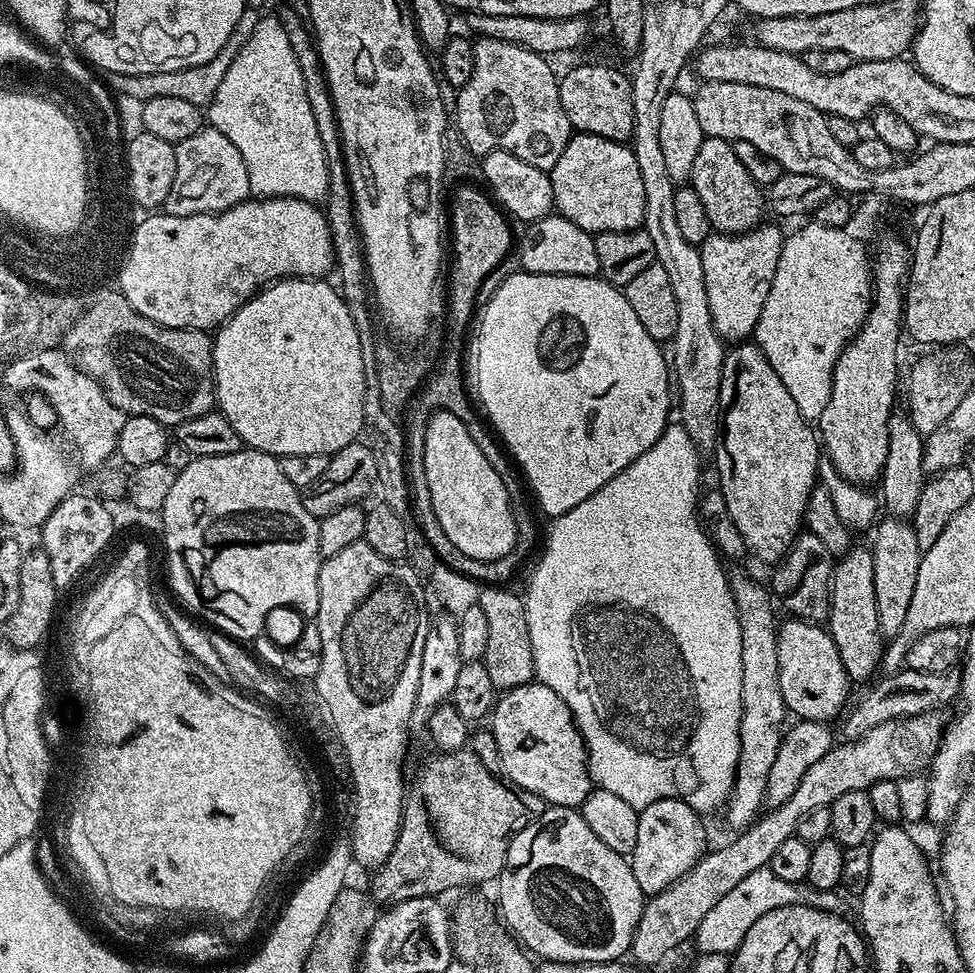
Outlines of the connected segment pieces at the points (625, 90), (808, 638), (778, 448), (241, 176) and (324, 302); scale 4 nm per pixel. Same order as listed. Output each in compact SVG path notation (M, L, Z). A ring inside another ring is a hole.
M576 64L559 77L562 110L576 132L601 136L607 140L631 141L634 130L632 81L608 64Z
M788 618L777 627L778 686L782 686L784 707L800 720L832 722L845 711L850 681L846 666L842 666L842 654L834 646L834 638L827 627L810 620Z
M740 342L725 351L720 402L724 407L722 431L714 449L716 472L720 475L718 490L724 496L730 518L734 518L734 526L738 526L738 534L742 534L745 549L772 566L784 559L802 531L808 499L818 484L816 471L820 468L820 456L822 460L822 441L817 429L802 418L794 398L782 386L782 378L774 374L774 366L770 366L755 342Z
M205 126L198 134L175 145L176 169L174 186L164 199L162 208L169 216L193 216L207 212L224 212L250 196L250 174L238 146L216 128Z
M285 278L260 289L252 299L215 329L212 341L212 374L216 378L215 407L238 430L241 445L265 452L277 458L290 454L322 454L329 457L333 452L342 450L347 444L357 443L364 430L364 361L360 345L360 335L350 318L350 310L344 305L339 291L328 285L324 278Z

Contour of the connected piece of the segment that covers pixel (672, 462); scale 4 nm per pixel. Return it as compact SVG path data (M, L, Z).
M679 422L669 423L663 434L658 438L658 442L654 442L654 446L650 446L650 450L646 450L646 454L634 458L634 462L630 462L630 466L626 466L626 470L622 470L617 476L610 478L610 482L606 482L606 486L602 486L602 490L594 490L594 494L590 494L590 498L586 498L586 502L578 502L578 506L574 506L574 510L555 517L551 521L552 529L548 532L548 541L544 544L544 553L541 554L540 561L537 562L536 569L533 570L532 577L528 580L528 593L523 593L522 596L526 610L526 626L530 626L530 646L534 650L535 679L539 683L550 686L550 690L554 690L554 694L558 694L558 698L562 698L562 702L566 702L566 706L570 706L572 716L576 719L576 725L580 728L580 733L584 739L584 745L588 748L588 773L593 785L602 790L610 790L610 794L615 794L616 797L622 798L625 802L630 802L630 806L634 806L638 810L650 806L650 802L658 802L662 798L674 798L686 802L694 811L701 814L712 812L719 804L721 807L731 796L732 783L736 781L736 767L740 761L742 634L738 626L738 614L736 613L736 603L732 597L729 573L724 573L723 566L716 561L716 556L718 557L717 549L698 519L698 493L701 491L700 459L702 459L701 453L694 446L690 434L686 434L683 424Z

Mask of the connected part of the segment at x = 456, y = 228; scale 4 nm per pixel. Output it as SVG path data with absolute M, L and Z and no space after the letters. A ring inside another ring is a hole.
M460 186L460 187L457 187L457 188L460 188L460 189L458 189L457 192L454 193L453 196L452 196L452 252L453 252L453 256L452 256L452 269L450 269L449 272L448 272L448 306L446 306L446 313L447 313L447 340L446 340L446 351L443 353L442 359L439 361L438 367L435 369L435 371L432 372L432 374L431 374L430 376L428 376L428 378L427 378L426 380L424 380L422 387L420 388L420 390L419 390L418 392L416 392L415 397L414 397L414 399L412 400L412 402L411 402L411 404L410 404L410 407L407 409L406 417L408 416L408 424L406 423L406 431L405 431L405 434L404 434L404 470L405 470L405 472L408 473L408 491L409 491L409 493L415 494L415 495L413 495L413 496L411 497L411 500L410 500L410 516L411 516L411 519L413 519L413 518L416 519L416 528L415 528L415 531L416 531L417 533L420 533L420 534L422 534L422 535L425 536L425 542L427 542L429 545L431 545L433 551L435 551L436 553L439 553L439 560L442 561L442 563L444 563L444 564L448 564L449 567L451 567L454 571L460 572L462 575L468 576L469 579L475 580L475 581L479 582L481 585L484 585L484 586L500 586L500 585L503 585L505 582L508 582L508 581L504 581L504 580L510 579L511 576L514 575L515 572L519 570L519 568L520 568L520 563L522 563L523 560L527 558L527 556L528 556L528 551L531 550L531 548L532 548L532 543L534 543L535 540L536 540L536 528L535 528L534 525L532 525L532 516L531 516L530 513L528 513L528 508L527 508L527 504L528 504L529 497L528 497L527 495L525 495L526 497L524 497L524 496L516 496L516 495L513 495L513 496L511 497L511 502L512 502L512 514L513 514L513 516L516 517L516 546L510 550L510 554L506 554L505 556L503 556L502 558L498 558L497 560L479 560L478 558L470 558L470 557L467 556L466 554L462 554L462 550L458 550L457 548L452 547L452 543L450 542L450 538L446 538L445 536L443 536L443 535L441 534L440 527L436 524L436 515L434 514L434 510L432 509L432 503L430 502L430 498L429 498L428 495L427 495L427 494L428 494L428 487L426 486L426 466L424 465L424 435L426 434L426 426L428 425L428 417L429 417L429 415L430 415L431 413L438 412L438 411L449 412L450 414L454 414L455 416L459 416L459 417L460 417L460 420L463 422L463 424L467 424L467 425L468 425L468 429L470 430L470 434L471 434L472 437L474 438L474 442L478 442L478 446L481 448L482 451L484 451L484 453L486 454L486 458L487 458L488 460L491 460L491 461L493 461L493 462L499 461L498 458L499 458L499 456L500 456L500 452L501 452L501 456L502 456L502 448L501 448L501 445L498 443L497 437L496 437L495 435L493 435L493 433L490 431L489 425L488 425L487 423L485 423L485 421L484 421L483 419L481 419L481 417L478 415L477 409L474 407L474 404L473 404L473 408L474 408L474 409L472 409L472 404L471 404L470 401L468 401L468 392L467 392L466 389L464 389L464 380L463 380L463 378L460 377L460 339L463 338L463 336L464 336L464 331L466 331L467 328L468 328L468 323L470 323L471 320L472 320L472 323L473 323L474 313L477 311L477 308L476 308L476 299L478 299L479 296L480 296L480 287L482 287L483 284L487 282L487 280L488 280L488 275L490 275L491 272L494 271L495 268L498 267L499 264L502 263L503 260L507 258L507 256L508 256L508 251L510 251L511 248L512 248L512 251L513 251L513 248L514 248L514 236L513 236L513 240L512 240L512 228L511 228L510 225L508 225L508 223L510 223L509 217L508 217L507 215L505 215L505 213L504 213L503 211L501 211L501 209L498 207L498 205L497 205L495 199L493 199L493 197L492 197L491 195L489 195L489 193L488 193L487 191L485 191L485 189L484 189L483 187L480 187L481 189L480 189L480 188L464 188L464 187L468 187L468 186Z

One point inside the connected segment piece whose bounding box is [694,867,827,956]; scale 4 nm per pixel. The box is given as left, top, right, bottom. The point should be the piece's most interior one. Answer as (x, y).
(722, 930)

